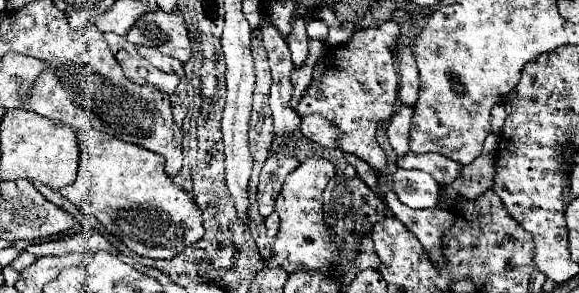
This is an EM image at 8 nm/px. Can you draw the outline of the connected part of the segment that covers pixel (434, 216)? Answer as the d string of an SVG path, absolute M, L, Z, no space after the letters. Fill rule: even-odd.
M386 191L386 203L390 207L390 213L400 219L408 231L412 231L418 241L424 245L424 249L430 255L432 265L444 267L446 259L442 257L442 235L446 229L450 229L454 221L454 213L442 207L434 209L408 209L406 205L400 205L400 199L394 191Z

